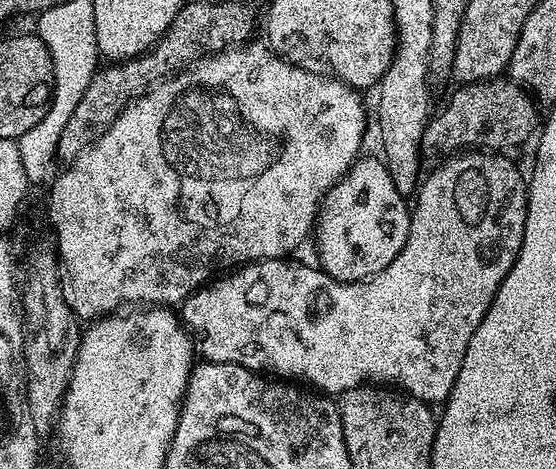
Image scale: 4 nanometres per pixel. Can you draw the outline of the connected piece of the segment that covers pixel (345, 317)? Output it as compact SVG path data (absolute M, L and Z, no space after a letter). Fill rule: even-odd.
M458 152L439 162L442 163L440 163L439 166L427 176L427 178L425 175L425 177L421 179L420 185L416 191L416 197L413 199L413 201L415 200L414 206L412 205L412 209L410 210L410 231L408 232L408 240L405 242L404 248L395 253L392 264L388 264L382 270L377 270L372 275L363 277L360 282L338 282L335 278L328 276L321 268L314 264L311 264L311 266L305 266L302 262L290 262L294 260L287 260L286 258L260 259L258 262L249 262L241 268L235 269L233 272L219 277L216 282L219 287L211 285L209 288L201 291L200 295L202 295L202 299L199 300L198 307L194 310L194 319L192 319L191 322L188 322L189 329L192 331L193 337L196 339L197 353L201 355L203 359L212 362L235 362L249 370L265 372L267 375L277 376L282 380L297 380L299 383L305 384L307 387L313 388L315 391L321 392L326 396L341 396L345 390L351 390L352 388L356 388L363 384L393 384L399 391L409 394L412 398L419 398L421 402L427 404L435 404L434 402L438 402L437 404L445 403L446 397L452 392L452 388L456 384L456 376L460 376L460 364L464 364L464 352L468 352L468 344L472 340L476 328L480 328L480 324L484 320L484 316L488 312L488 308L492 304L492 300L496 296L496 292L500 288L504 276L508 276L508 272L512 268L512 264L516 260L516 256L522 247L524 228L526 227L526 191L528 189L528 182L524 177L524 174L522 178L521 172L518 171L508 159L506 159L506 156L503 156L498 152Z

